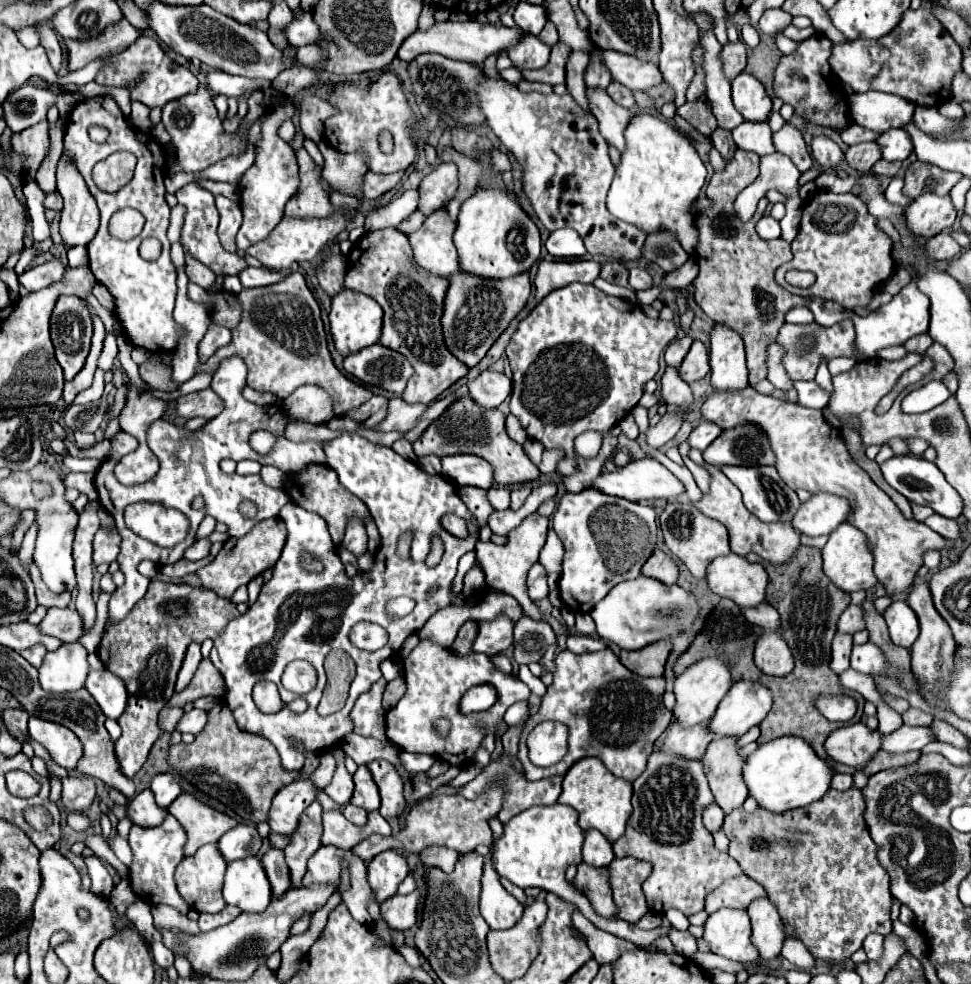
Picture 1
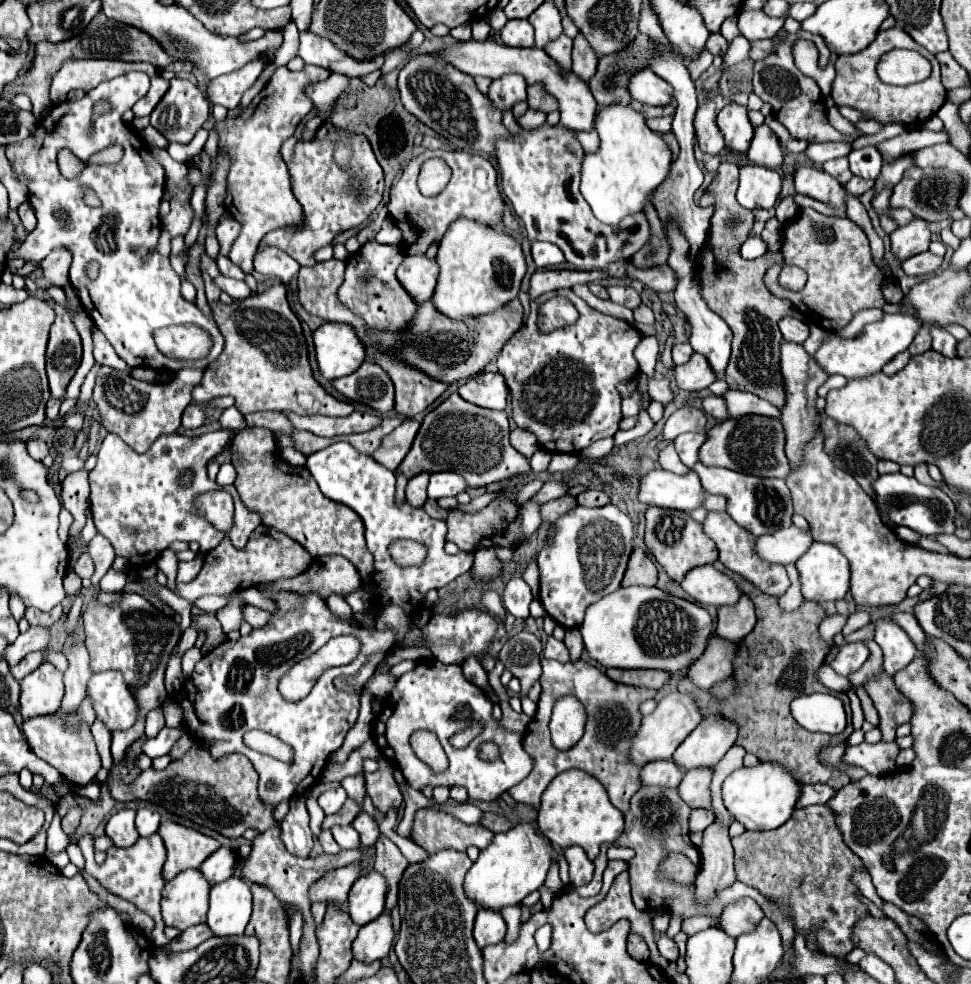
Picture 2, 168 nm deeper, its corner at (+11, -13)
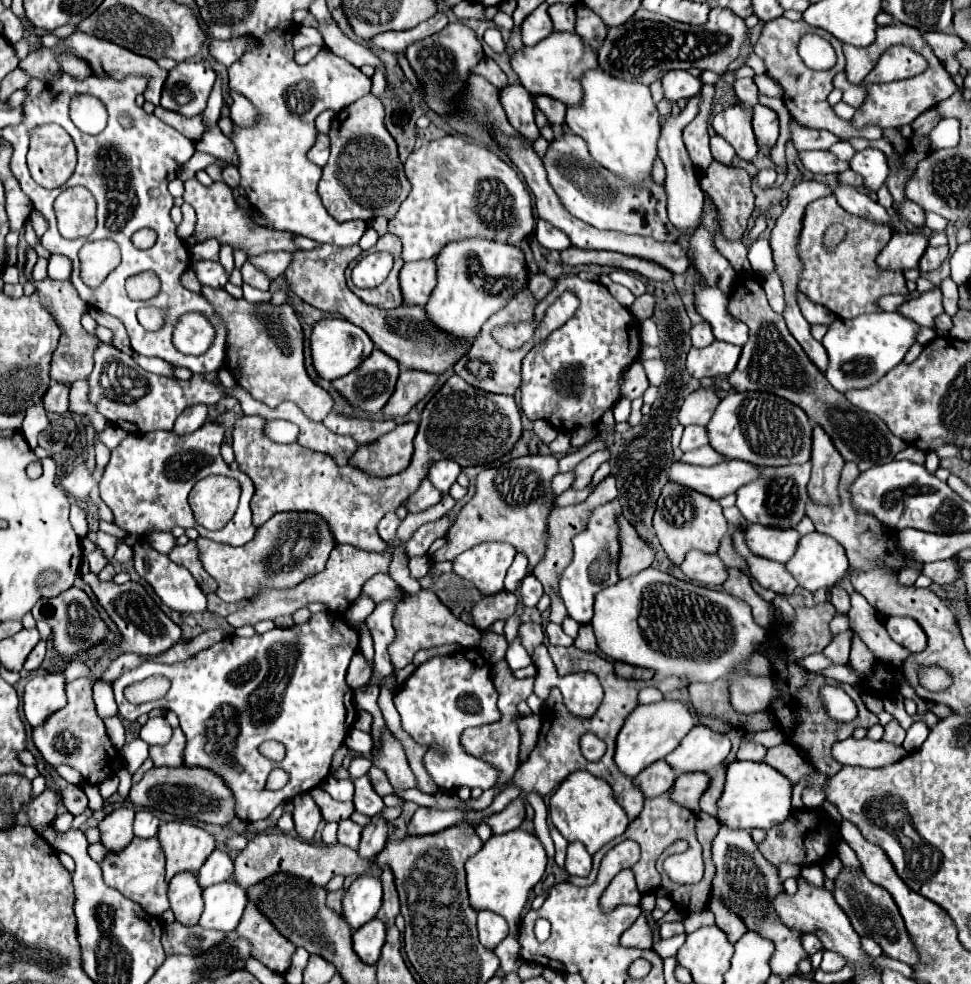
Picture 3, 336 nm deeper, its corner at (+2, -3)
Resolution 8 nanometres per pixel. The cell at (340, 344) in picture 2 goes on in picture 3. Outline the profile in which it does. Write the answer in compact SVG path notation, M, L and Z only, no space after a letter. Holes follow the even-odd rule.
M324 318L312 326L312 334L310 334L312 366L318 372L318 376L324 380L336 380L340 376L346 376L364 358L368 358L372 350L374 350L374 344L370 336L362 328L354 326L344 318Z

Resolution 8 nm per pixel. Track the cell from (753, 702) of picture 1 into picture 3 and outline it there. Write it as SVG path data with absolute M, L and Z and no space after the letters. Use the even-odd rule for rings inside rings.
M694 726L680 746L666 756L666 762L676 772L706 772L710 774L730 754L730 740L708 726Z

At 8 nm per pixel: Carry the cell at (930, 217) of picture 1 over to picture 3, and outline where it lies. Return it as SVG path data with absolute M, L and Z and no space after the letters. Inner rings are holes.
M894 232L886 248L878 254L876 264L880 270L910 270L918 268L918 262L928 246L924 234L902 234Z

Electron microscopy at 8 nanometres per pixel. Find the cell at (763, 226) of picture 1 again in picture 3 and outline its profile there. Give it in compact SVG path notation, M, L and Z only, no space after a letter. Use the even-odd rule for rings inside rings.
M758 238L756 242L752 242L750 250L748 250L748 260L752 264L754 274L758 276L766 276L770 272L774 272L774 262L772 262L772 250L768 240Z

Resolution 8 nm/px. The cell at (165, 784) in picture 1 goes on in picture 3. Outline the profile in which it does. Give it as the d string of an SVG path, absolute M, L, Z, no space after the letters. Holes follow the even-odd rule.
M136 810L134 818L134 836L136 838L152 838L158 834L158 824L160 820L150 812L150 810Z

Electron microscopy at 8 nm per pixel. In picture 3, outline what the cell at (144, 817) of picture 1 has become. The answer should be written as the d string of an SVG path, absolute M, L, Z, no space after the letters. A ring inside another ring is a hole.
M116 808L112 810L100 824L100 842L108 852L120 852L124 846L130 844L134 838L132 832L132 822L134 822L134 810L132 808Z

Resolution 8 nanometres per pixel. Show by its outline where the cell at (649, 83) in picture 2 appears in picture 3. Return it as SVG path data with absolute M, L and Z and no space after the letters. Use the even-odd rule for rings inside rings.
M684 70L666 72L662 76L662 84L664 84L664 96L672 102L680 98L694 98L700 94L702 88L702 80L694 78L690 72Z

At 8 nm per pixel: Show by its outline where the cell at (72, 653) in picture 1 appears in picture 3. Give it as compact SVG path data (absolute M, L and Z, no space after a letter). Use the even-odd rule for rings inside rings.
M62 670L34 676L24 690L24 718L36 728L66 704Z

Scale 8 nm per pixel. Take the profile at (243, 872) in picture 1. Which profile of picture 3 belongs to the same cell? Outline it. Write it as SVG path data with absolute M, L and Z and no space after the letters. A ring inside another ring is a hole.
M226 880L214 884L202 892L204 912L200 918L200 926L220 932L236 930L242 912L246 908L246 890L238 888L234 880Z

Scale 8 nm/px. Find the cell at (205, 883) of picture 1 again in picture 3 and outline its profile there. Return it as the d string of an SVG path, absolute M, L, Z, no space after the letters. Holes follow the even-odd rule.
M176 874L170 880L168 900L180 924L198 924L202 914L202 888L198 886L196 874Z

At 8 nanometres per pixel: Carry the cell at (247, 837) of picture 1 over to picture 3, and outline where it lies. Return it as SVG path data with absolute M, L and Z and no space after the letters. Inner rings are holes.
M214 850L210 858L204 862L204 866L198 870L198 884L202 888L208 888L212 884L230 880L234 872L234 862L226 850Z

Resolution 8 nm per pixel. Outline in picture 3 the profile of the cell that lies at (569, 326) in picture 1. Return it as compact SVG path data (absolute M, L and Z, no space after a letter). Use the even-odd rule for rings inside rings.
M578 276L560 278L554 290L548 294L534 310L534 320L530 322L508 322L492 330L494 340L506 348L516 350L526 344L540 320L544 318L548 306L563 292L570 290L580 300L574 316L554 330L544 342L536 344L522 362L522 410L530 420L548 420L556 430L574 432L578 426L596 426L602 414L612 408L618 398L618 376L638 358L640 336L638 322L620 306L618 300L600 284L586 282Z

